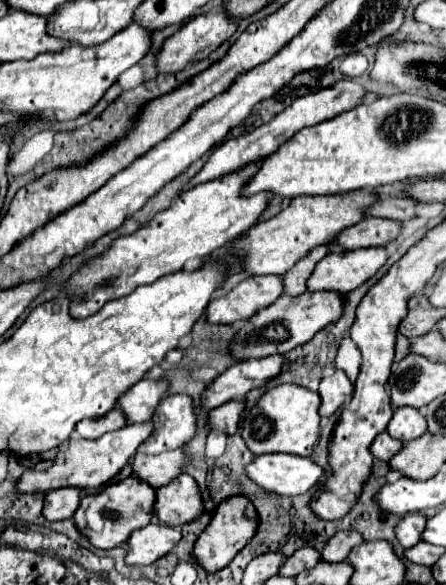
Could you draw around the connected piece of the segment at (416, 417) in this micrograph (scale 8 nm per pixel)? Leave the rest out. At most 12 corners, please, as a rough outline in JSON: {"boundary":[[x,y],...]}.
{"boundary":[[396,409],[388,433],[404,443],[424,435],[418,409]]}

